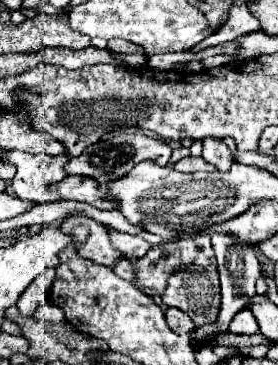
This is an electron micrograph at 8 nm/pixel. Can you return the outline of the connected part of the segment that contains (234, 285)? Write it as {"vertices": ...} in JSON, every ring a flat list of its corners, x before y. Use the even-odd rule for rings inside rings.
{"vertices":[[213,233,211,235,211,245,213,245,213,251,215,251,217,271,219,271,219,277,221,277,221,311,219,311,219,319,217,319,217,323,213,323,213,327,199,327,197,329,197,335,193,339,195,347,201,345,203,341,207,341,209,337,227,331,229,319,233,319,233,315,237,311,241,311,241,307,247,305,245,297,255,295,255,281,261,277,261,265,257,261,255,249,251,245,237,241,237,237,229,235,229,233]]}

